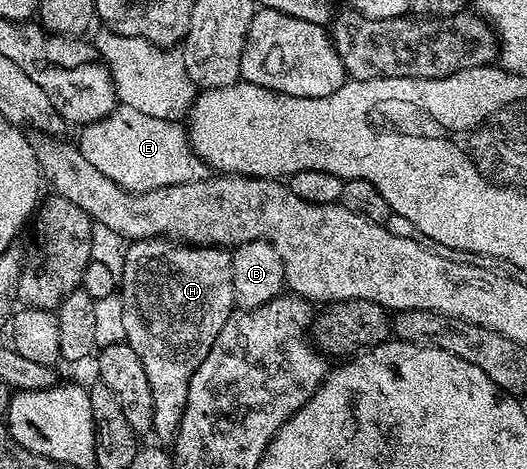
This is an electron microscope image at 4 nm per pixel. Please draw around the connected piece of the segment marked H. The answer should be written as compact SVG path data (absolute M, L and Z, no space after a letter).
M140 238L127 248L125 264L121 275L121 297L125 316L127 343L141 356L145 364L145 376L149 376L149 388L153 396L154 437L167 444L175 437L175 430L181 424L185 412L185 400L189 396L189 380L193 372L205 360L213 340L225 328L225 320L236 309L233 292L232 251L218 246L188 246L165 238Z

